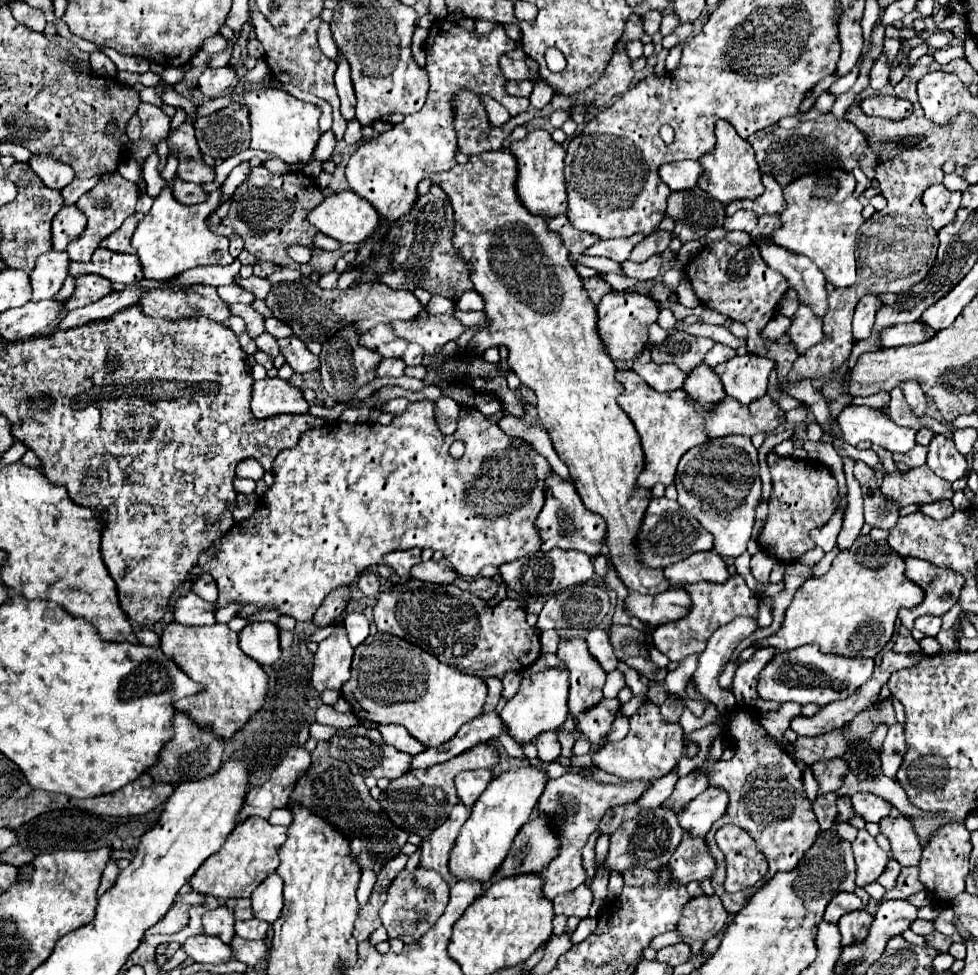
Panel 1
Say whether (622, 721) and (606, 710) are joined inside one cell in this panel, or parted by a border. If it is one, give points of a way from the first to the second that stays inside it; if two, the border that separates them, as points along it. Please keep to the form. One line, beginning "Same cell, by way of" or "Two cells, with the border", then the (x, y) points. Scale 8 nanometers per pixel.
Two cells, with the border (606, 742), (608, 734), (610, 734), (610, 732), (612, 731), (612, 724), (614, 723), (614, 720), (616, 719), (619, 712)

